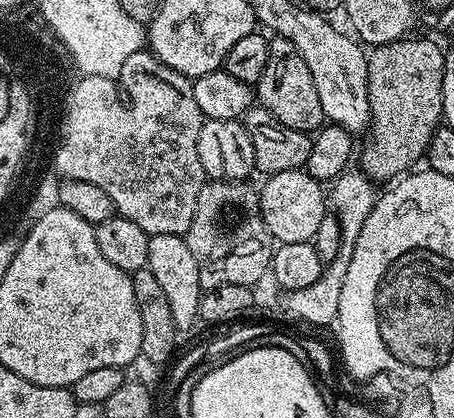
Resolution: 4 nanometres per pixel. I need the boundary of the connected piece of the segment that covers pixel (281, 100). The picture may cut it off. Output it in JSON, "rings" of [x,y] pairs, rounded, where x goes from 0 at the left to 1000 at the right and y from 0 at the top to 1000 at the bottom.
{"rings":[[[606,89],[593,100],[593,146],[584,146],[584,175],[575,175],[575,194],[559,201],[568,254],[581,256],[619,299],[637,299],[637,309],[692,318],[714,301],[716,287],[707,242],[698,234],[698,203],[689,196],[689,175],[681,175],[681,156],[672,156],[672,136],[645,108],[645,98]]]}

